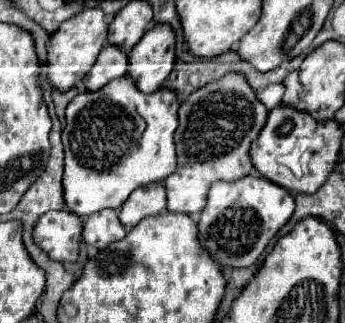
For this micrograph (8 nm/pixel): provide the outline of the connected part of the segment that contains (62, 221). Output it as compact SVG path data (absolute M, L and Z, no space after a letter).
M68 210L46 212L34 228L34 242L58 262L74 262L82 242L82 218Z

